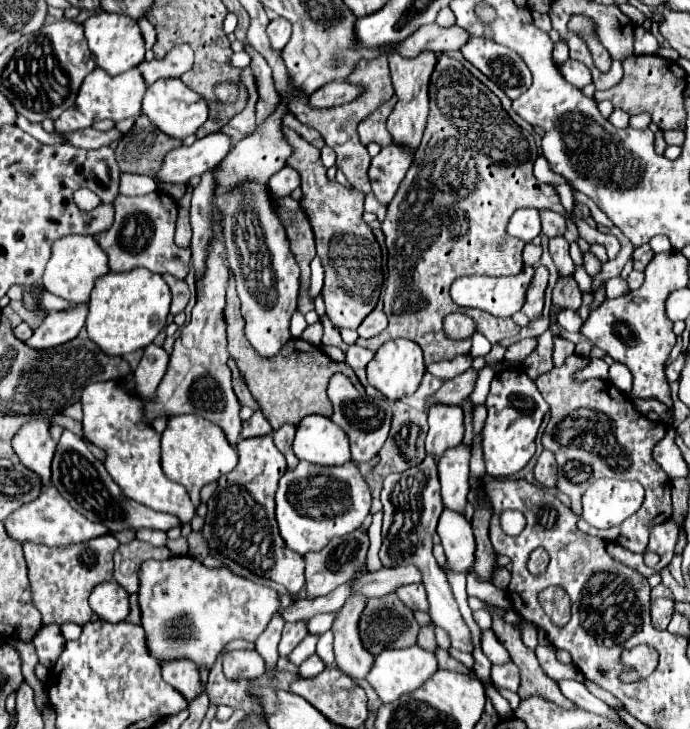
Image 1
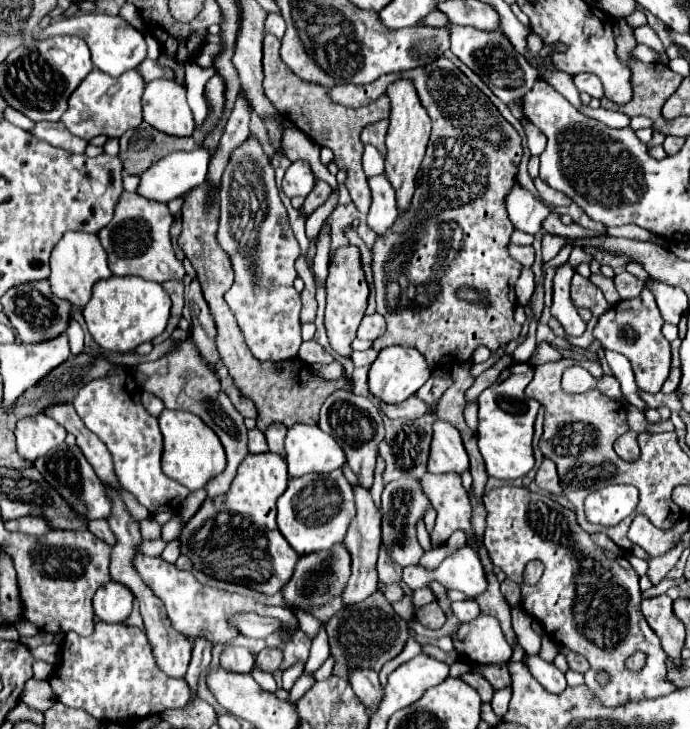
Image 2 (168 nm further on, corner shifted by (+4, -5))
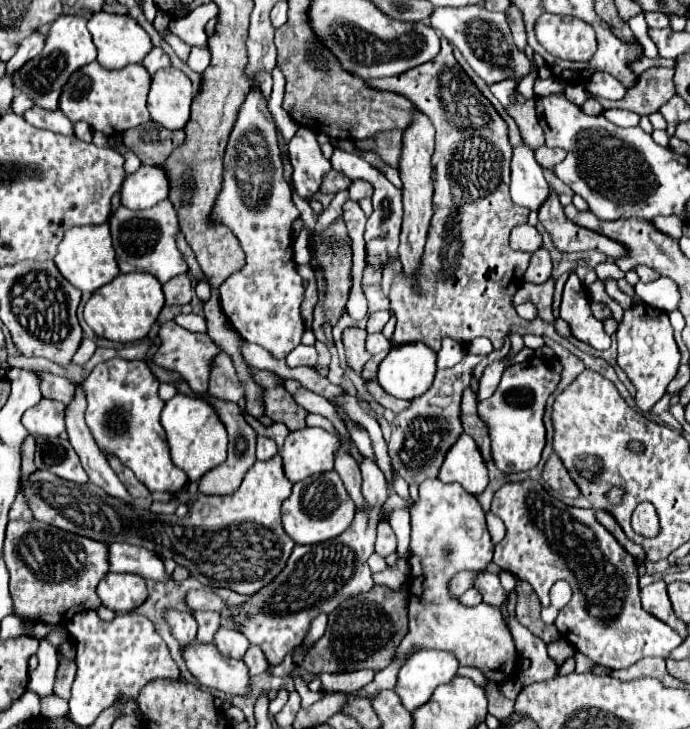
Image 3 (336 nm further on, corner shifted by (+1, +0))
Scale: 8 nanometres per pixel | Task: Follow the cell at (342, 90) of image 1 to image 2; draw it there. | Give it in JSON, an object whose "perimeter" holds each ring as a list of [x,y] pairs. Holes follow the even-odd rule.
{"perimeter":[[[438,57],[426,67],[382,75],[368,85],[336,85],[330,89],[330,97],[344,107],[356,109],[384,95],[388,85],[398,79],[410,79],[414,83],[418,99],[432,119],[432,135],[418,173],[410,211],[398,215],[394,227],[374,243],[372,273],[376,303],[378,313],[384,315],[388,323],[386,333],[374,341],[374,349],[380,351],[388,345],[416,347],[426,357],[428,365],[436,369],[444,365],[466,363],[474,349],[480,345],[496,353],[500,345],[518,339],[522,331],[522,325],[518,325],[512,317],[516,307],[514,285],[522,273],[522,265],[508,255],[508,241],[514,233],[514,225],[510,223],[504,205],[504,199],[518,175],[522,145],[520,135],[500,115],[494,103],[446,57]],[[464,287],[478,291],[486,299],[486,305],[458,299],[456,293]]]}

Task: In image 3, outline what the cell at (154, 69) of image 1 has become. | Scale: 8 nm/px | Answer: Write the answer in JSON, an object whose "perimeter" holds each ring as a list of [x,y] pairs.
{"perimeter":[[[153,48],[153,50],[145,56],[143,66],[145,66],[147,72],[153,76],[157,70],[161,70],[161,68],[169,68],[171,64],[169,64],[169,56],[167,56],[161,48]]]}

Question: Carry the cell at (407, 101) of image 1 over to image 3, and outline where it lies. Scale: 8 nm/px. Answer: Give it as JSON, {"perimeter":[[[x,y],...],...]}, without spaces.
{"perimeter":[[[413,108],[413,116],[409,126],[403,132],[403,144],[401,144],[401,158],[399,158],[399,176],[403,182],[403,228],[401,228],[401,244],[399,244],[399,260],[403,264],[403,270],[413,276],[419,268],[419,258],[423,254],[427,230],[429,230],[429,218],[433,216],[433,180],[431,180],[431,156],[433,156],[433,136],[435,128],[425,118],[421,110]]]}

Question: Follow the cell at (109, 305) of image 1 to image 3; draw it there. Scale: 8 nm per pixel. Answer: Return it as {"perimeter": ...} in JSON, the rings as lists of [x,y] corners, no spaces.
{"perimeter":[[[135,272],[135,274],[119,274],[117,278],[113,278],[113,282],[101,286],[101,290],[95,290],[89,302],[85,304],[83,316],[97,336],[127,344],[143,340],[149,334],[163,306],[165,296],[157,278],[153,278],[151,274]]]}

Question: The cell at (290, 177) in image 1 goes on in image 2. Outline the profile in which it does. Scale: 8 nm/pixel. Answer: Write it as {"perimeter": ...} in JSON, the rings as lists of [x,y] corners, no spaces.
{"perimeter":[[[300,159],[300,161],[294,161],[288,169],[286,169],[286,175],[284,175],[284,181],[282,181],[282,191],[288,195],[288,197],[306,197],[312,187],[316,183],[316,177],[310,169],[310,163]]]}

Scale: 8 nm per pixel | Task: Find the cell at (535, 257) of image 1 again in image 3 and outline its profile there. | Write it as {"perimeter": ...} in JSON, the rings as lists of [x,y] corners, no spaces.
{"perimeter":[[[523,224],[523,226],[517,226],[517,228],[511,230],[509,244],[511,244],[513,250],[535,252],[537,248],[541,248],[541,234],[533,226]]]}

